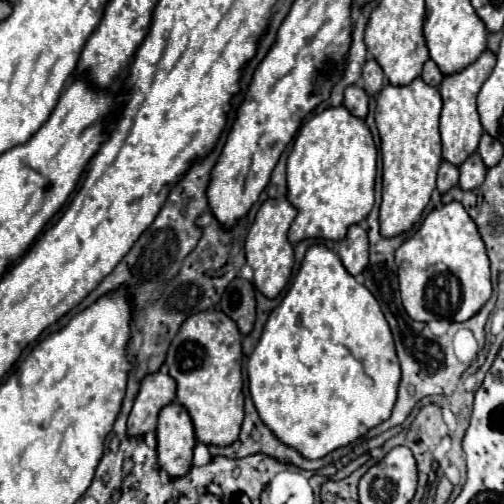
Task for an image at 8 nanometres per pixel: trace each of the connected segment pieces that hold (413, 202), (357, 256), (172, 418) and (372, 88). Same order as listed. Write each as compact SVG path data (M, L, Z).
M415 78L407 86L385 84L377 98L375 122L381 136L383 156L383 200L379 208L379 228L385 238L411 230L429 204L441 164L439 114L441 94L437 88L427 86L421 78Z
M351 226L347 230L347 236L339 242L337 250L343 266L351 276L357 276L363 272L363 268L369 262L369 240L367 232L361 226Z
M173 402L159 412L157 426L157 460L161 470L171 478L181 478L191 470L195 448L193 422L187 410Z
M369 60L369 62L363 66L363 80L365 80L365 92L367 92L369 96L379 94L379 90L383 88L383 84L385 84L385 74L383 74L381 66L379 66L375 60Z

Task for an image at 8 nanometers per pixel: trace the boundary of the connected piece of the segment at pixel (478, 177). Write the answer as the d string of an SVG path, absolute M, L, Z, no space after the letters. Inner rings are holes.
M475 152L473 156L469 156L461 166L459 166L459 188L461 190L473 190L477 186L483 184L487 168L481 162L481 156Z

